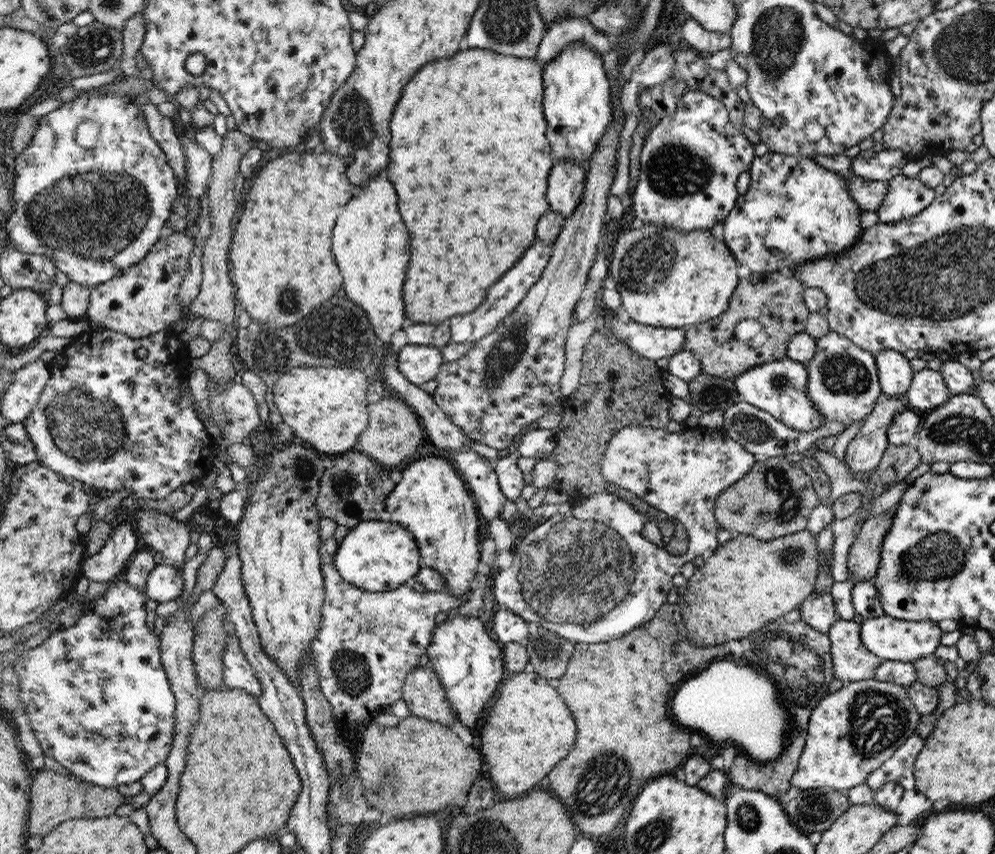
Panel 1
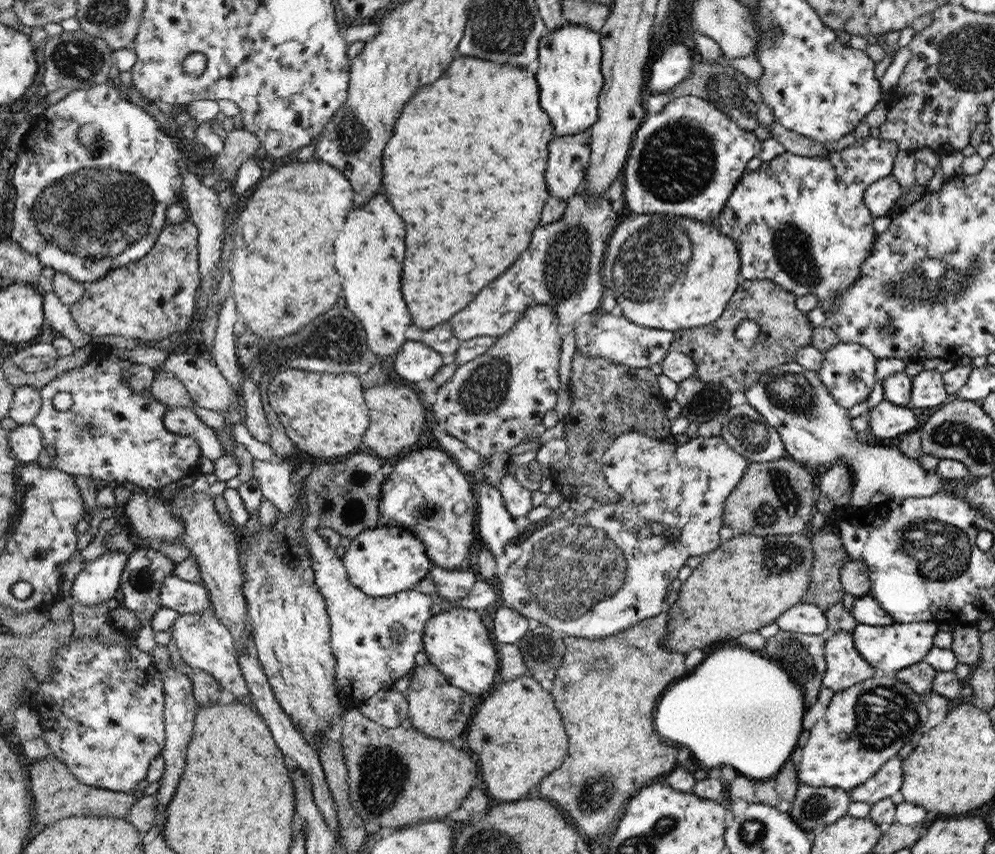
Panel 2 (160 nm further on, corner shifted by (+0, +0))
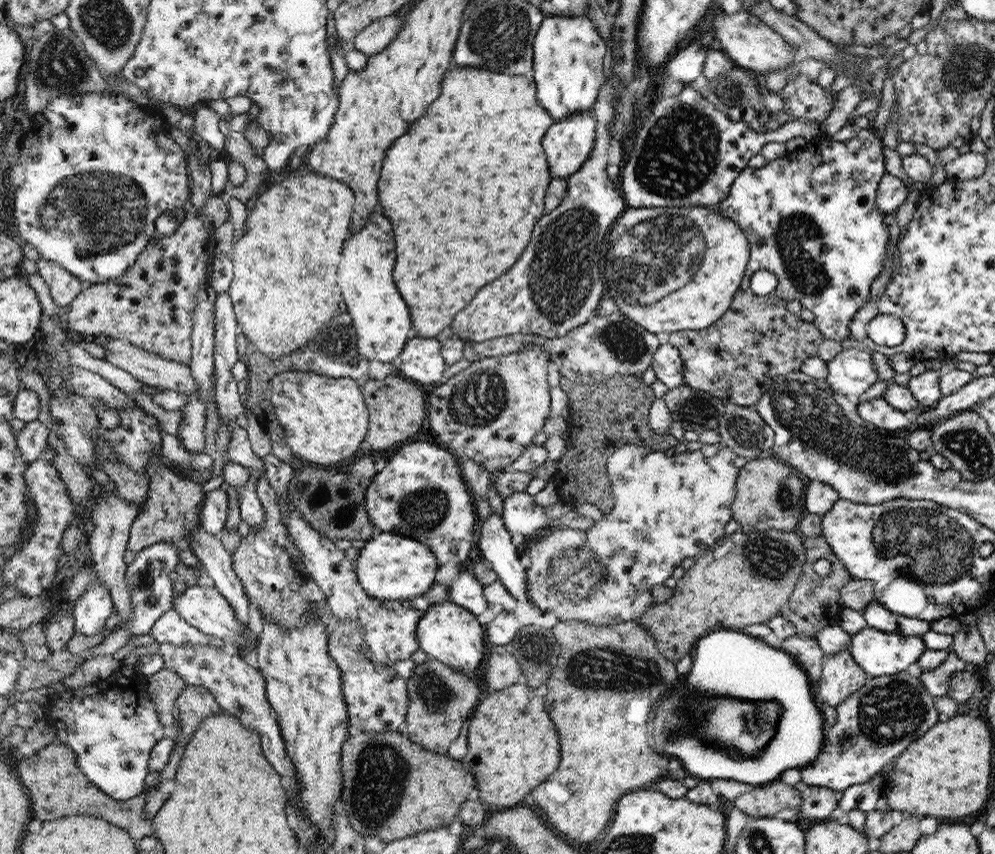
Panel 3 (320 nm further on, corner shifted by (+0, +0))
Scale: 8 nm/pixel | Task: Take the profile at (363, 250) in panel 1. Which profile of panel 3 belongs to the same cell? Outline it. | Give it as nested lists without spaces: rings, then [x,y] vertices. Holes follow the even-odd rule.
[[[374,214],[374,222],[370,222],[366,230],[350,238],[350,242],[346,242],[346,254],[342,254],[342,270],[338,270],[338,276],[340,276],[342,294],[346,294],[346,314],[351,317],[351,323],[357,332],[359,355],[368,360],[397,363],[402,348],[405,348],[410,341],[413,318],[410,318],[408,306],[404,304],[392,280],[392,268],[396,262],[394,258],[396,254],[394,254],[392,224],[382,214]]]

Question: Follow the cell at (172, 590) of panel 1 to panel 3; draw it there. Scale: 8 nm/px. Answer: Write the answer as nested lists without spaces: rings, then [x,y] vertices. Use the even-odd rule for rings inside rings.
[[[196,583],[186,592],[182,592],[182,595],[175,597],[174,606],[185,619],[197,626],[204,634],[215,636],[225,642],[225,646],[230,651],[238,649],[238,646],[245,644],[245,642],[251,642],[251,644],[256,642],[257,646],[258,636],[254,636],[250,627],[245,627],[239,621],[233,606],[230,606],[230,603],[216,586],[205,587]]]

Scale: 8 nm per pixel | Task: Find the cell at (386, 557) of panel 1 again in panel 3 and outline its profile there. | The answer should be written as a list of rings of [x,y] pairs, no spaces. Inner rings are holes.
[[[379,532],[375,538],[366,541],[366,545],[360,549],[355,570],[366,594],[373,598],[382,601],[413,600],[424,596],[424,592],[428,592],[430,586],[434,584],[439,563],[436,562],[436,557],[429,546],[417,539]]]

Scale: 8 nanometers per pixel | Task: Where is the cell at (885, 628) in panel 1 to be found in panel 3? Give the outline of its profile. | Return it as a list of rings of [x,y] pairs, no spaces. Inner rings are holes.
[[[865,627],[851,636],[849,651],[853,658],[871,677],[886,676],[908,670],[910,664],[918,662],[926,650],[924,638],[921,636],[906,636],[902,633],[886,632],[877,628]]]

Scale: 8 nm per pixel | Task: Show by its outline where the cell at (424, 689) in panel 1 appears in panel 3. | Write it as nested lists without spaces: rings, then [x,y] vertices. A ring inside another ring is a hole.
[[[428,658],[413,668],[409,680],[409,716],[406,717],[404,733],[410,741],[430,752],[446,755],[452,742],[460,736],[466,716],[471,716],[474,704],[480,698],[480,690],[474,680],[446,663]]]

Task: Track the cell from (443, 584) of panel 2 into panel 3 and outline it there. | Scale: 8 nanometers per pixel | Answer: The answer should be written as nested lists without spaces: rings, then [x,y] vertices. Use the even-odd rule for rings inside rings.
[[[461,571],[459,579],[447,587],[449,590],[447,601],[464,607],[472,614],[482,614],[486,608],[490,607],[486,598],[484,598],[484,586],[468,571]]]

